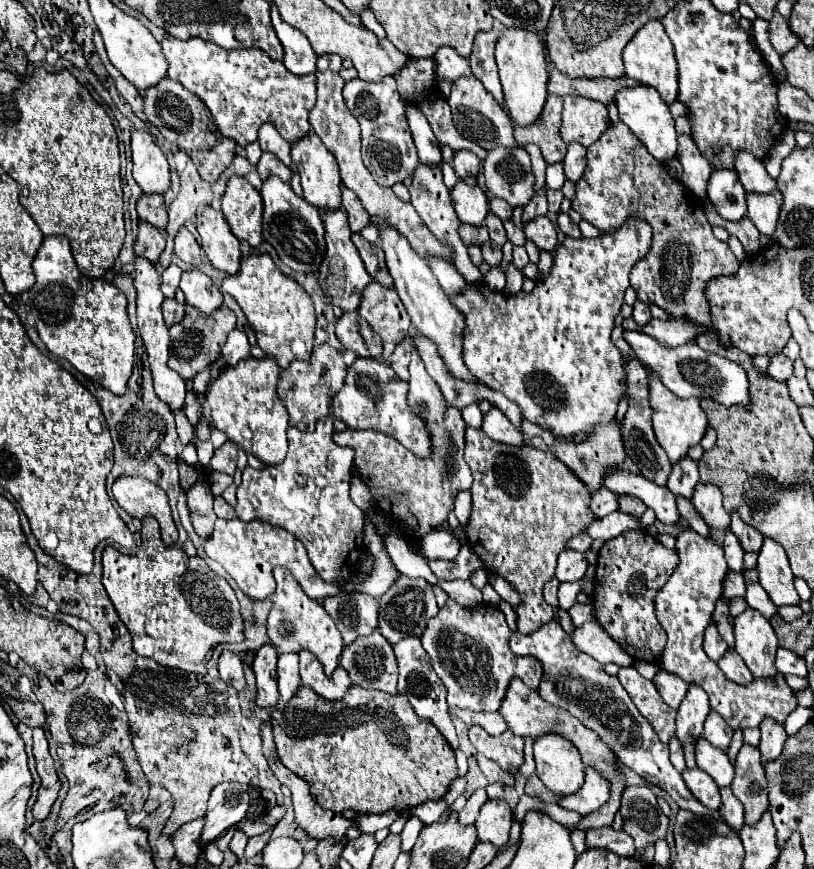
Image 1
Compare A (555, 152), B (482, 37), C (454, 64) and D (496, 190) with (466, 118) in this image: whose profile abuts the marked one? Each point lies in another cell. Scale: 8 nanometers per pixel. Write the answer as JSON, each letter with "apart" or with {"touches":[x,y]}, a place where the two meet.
{"A":{"touches":[514,137]},"B":{"touches":[486,89]},"C":{"touches":[461,75]},"D":{"touches":[503,146]}}

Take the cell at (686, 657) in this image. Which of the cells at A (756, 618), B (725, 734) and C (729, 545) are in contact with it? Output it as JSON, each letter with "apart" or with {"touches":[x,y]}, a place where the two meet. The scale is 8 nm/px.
{"A":{"touches":[766,676]},"B":{"touches":[723,718]},"C":{"touches":[725,558]}}

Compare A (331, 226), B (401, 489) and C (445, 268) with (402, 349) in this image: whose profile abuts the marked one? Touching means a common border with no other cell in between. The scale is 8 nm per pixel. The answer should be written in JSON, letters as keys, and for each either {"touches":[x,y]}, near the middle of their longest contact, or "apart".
{"A":"apart","B":{"touches":[409,358]},"C":"apart"}

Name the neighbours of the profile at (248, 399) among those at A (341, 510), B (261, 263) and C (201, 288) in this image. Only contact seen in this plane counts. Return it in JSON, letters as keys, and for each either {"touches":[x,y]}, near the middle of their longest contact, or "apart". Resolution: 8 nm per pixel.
{"A":{"touches":[286,451]},"B":{"touches":[275,359]},"C":"apart"}

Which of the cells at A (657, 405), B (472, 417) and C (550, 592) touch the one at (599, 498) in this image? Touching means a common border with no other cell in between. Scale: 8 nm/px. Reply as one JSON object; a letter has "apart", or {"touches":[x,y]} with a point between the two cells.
{"A":"apart","B":"apart","C":"apart"}

